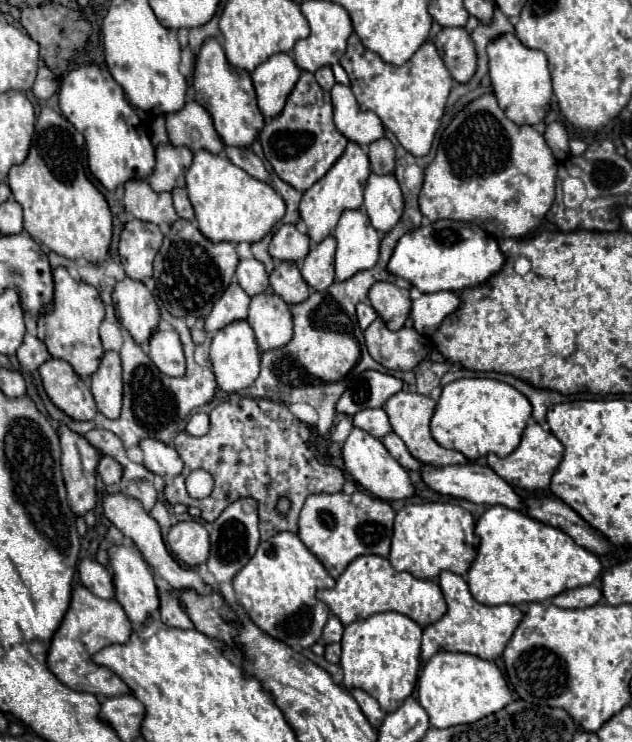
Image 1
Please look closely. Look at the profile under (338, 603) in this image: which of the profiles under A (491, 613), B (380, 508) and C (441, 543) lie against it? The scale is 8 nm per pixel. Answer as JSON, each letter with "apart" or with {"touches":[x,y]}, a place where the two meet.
{"A":{"touches":[445,604]},"B":{"touches":[360,556]},"C":{"touches":[408,572]}}

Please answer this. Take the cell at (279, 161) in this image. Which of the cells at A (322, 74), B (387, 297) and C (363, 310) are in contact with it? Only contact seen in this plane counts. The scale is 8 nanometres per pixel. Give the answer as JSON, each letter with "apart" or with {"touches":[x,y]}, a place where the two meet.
{"A":{"touches":[320,84]},"B":"apart","C":"apart"}

